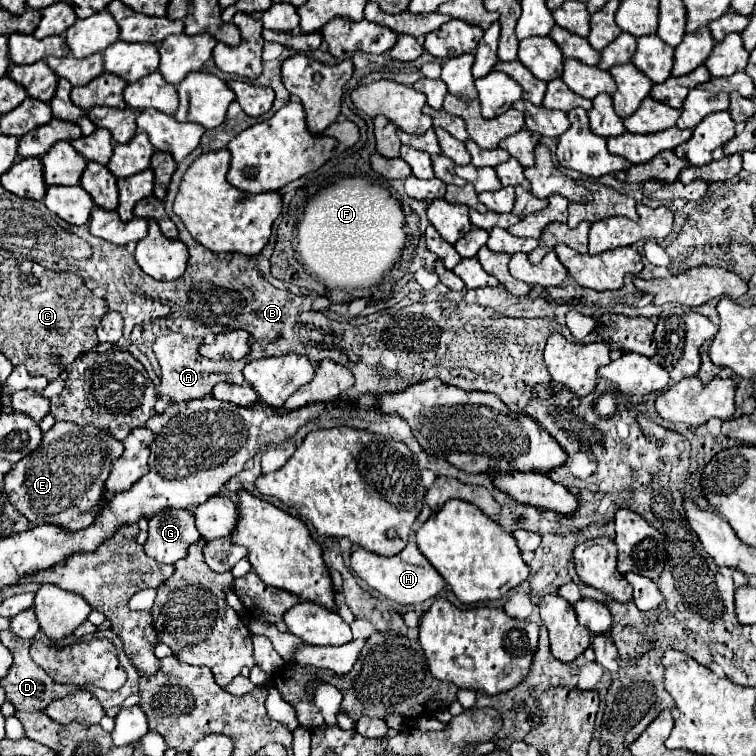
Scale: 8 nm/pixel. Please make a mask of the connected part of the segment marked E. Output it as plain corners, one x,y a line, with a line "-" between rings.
56,422
42,438
40,446
22,458
6,474
6,494
12,506
22,512
34,526
58,524
70,530
86,528
94,522
102,502
104,482
112,460
122,454
124,446
92,426
80,428
70,422

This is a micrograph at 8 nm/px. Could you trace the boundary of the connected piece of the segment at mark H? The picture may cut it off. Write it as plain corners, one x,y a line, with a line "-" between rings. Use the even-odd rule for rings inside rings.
408,542
408,546
396,554
396,556
380,556
374,552
368,552
364,548
356,548
350,558
352,570
374,590
378,590
382,596
398,602
398,604
418,604
432,596
436,596
444,588
444,578
432,568
428,558
418,550
416,542

